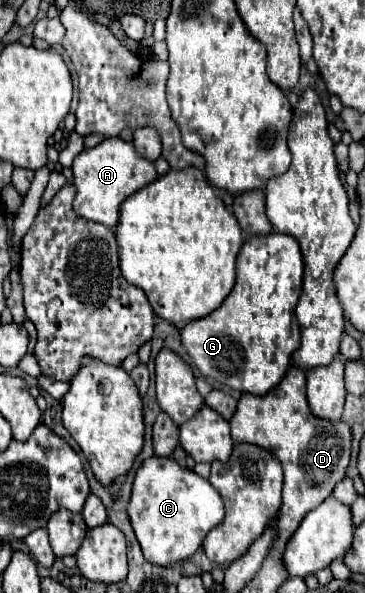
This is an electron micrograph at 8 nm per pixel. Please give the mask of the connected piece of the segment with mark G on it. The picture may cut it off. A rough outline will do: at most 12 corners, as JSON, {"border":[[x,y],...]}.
{"border":[[256,235],[236,285],[186,323],[204,377],[252,395],[282,381],[300,345],[302,253]]}

